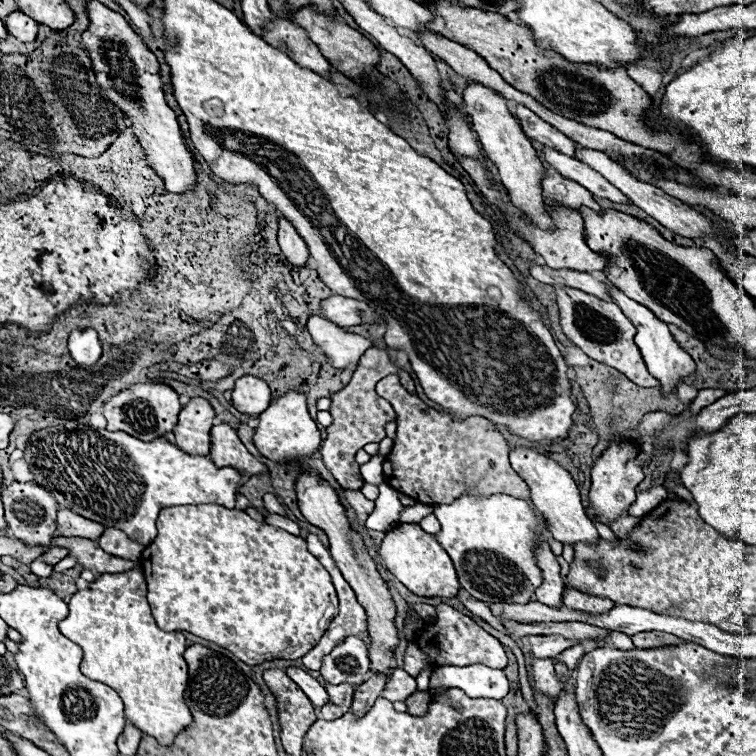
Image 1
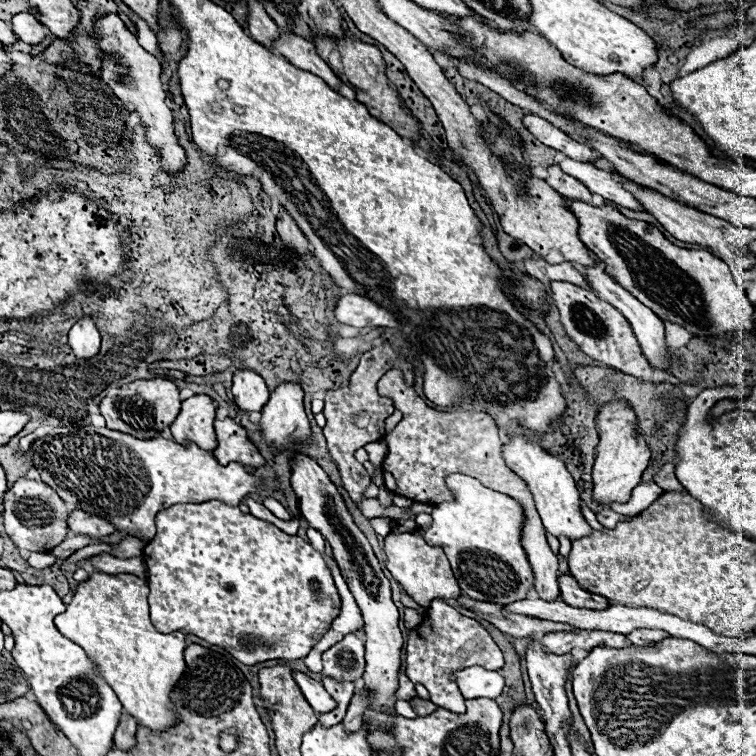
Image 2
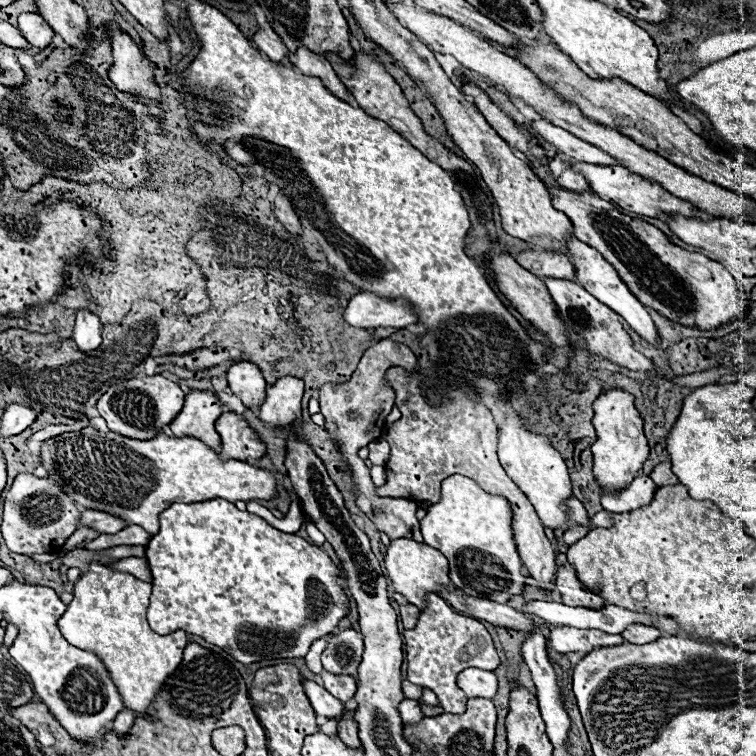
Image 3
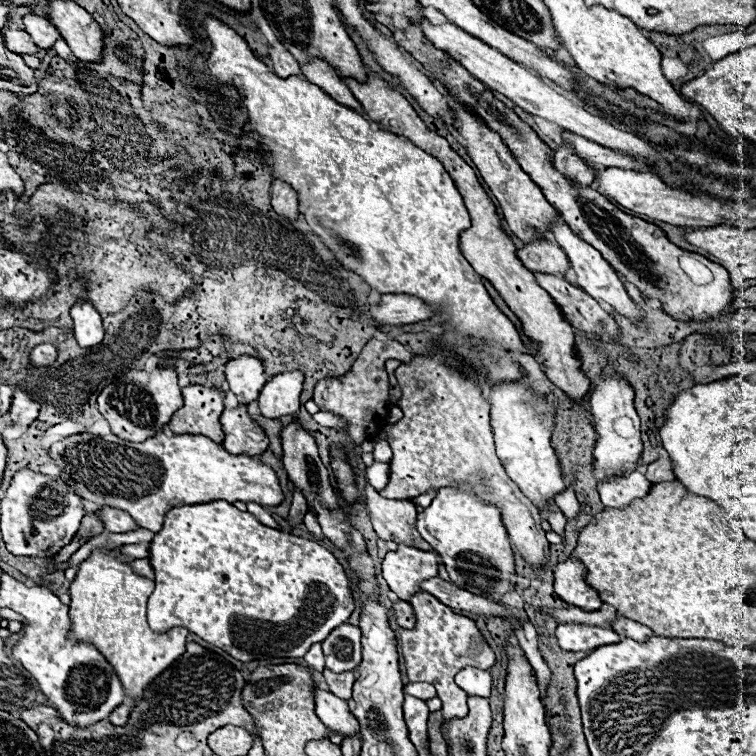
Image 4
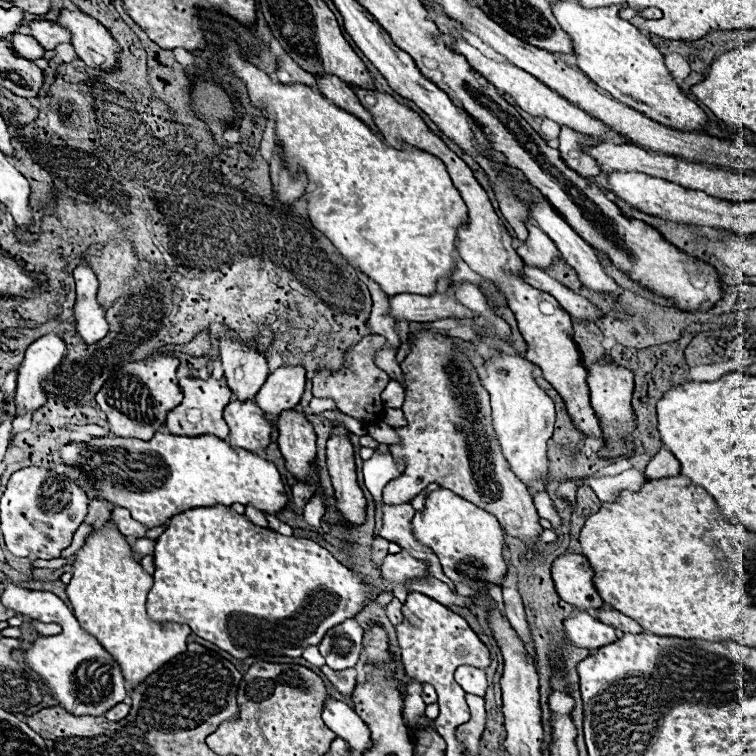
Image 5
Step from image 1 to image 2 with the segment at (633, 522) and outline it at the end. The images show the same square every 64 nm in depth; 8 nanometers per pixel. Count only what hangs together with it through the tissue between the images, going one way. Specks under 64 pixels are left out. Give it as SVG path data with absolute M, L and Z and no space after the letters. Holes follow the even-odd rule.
M604 508L597 514L598 521L608 529L615 529L617 523L626 521L628 519L627 516L618 514L610 509Z

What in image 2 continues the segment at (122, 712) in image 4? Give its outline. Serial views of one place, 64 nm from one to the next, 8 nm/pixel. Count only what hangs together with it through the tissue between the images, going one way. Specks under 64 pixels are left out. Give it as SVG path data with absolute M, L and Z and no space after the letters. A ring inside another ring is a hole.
M124 712L122 720L120 720L120 726L118 726L118 730L116 730L116 736L114 736L116 748L120 748L120 750L130 750L130 748L136 744L136 728L138 728L136 720Z

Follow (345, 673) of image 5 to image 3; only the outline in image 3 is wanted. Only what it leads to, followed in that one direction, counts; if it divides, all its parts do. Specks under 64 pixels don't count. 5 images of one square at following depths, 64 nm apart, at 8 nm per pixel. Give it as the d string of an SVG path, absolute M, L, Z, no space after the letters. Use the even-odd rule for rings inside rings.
M322 672L322 680L324 680L324 688L332 696L336 696L342 704L346 704L356 692L356 680L352 676L334 676L330 672Z

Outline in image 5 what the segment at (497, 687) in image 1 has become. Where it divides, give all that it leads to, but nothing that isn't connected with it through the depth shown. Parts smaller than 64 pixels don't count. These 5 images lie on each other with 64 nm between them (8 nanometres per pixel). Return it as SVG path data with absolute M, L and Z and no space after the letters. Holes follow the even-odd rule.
M460 666L456 670L456 682L462 686L464 692L476 694L476 696L484 696L486 688L488 688L486 672L480 668L474 668L474 666Z

